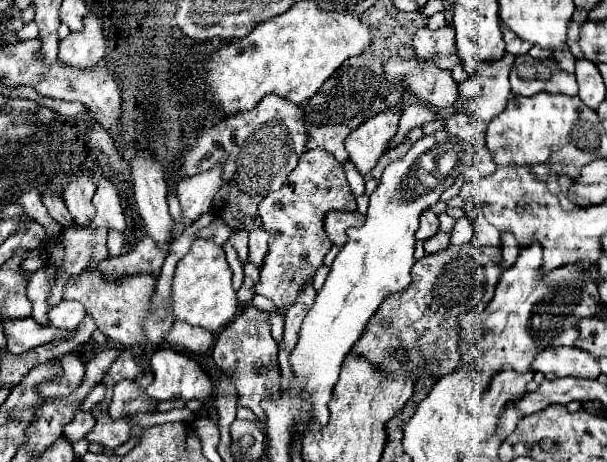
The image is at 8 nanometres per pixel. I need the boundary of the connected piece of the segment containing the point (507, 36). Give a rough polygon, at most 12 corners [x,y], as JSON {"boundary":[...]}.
{"boundary":[[501,26],[509,54],[527,54],[533,44]]}

